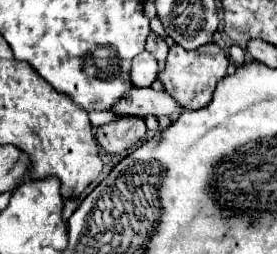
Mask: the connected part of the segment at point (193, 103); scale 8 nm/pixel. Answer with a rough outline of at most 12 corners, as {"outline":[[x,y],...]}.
{"outline":[[215,43],[173,45],[159,73],[185,109],[201,109],[225,77],[227,53]]}

